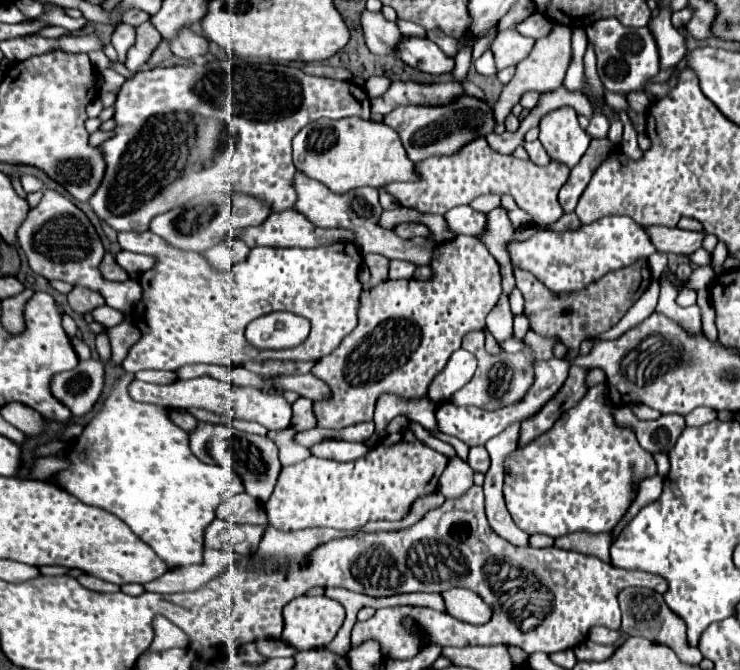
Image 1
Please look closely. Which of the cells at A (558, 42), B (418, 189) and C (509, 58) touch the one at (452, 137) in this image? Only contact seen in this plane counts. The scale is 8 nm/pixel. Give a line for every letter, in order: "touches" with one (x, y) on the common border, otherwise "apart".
A: touches (493, 115)
B: touches (452, 153)
C: apart

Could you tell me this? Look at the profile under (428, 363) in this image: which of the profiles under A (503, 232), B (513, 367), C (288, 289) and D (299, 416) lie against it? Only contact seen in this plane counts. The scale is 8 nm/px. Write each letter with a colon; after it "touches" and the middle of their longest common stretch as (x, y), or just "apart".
A: touches (495, 261)
B: touches (466, 333)
C: touches (349, 332)
D: touches (313, 413)

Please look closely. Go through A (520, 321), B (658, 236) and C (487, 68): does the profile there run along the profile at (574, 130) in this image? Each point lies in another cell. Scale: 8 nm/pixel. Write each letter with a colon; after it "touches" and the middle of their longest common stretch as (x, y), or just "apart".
A: apart
B: apart
C: apart

